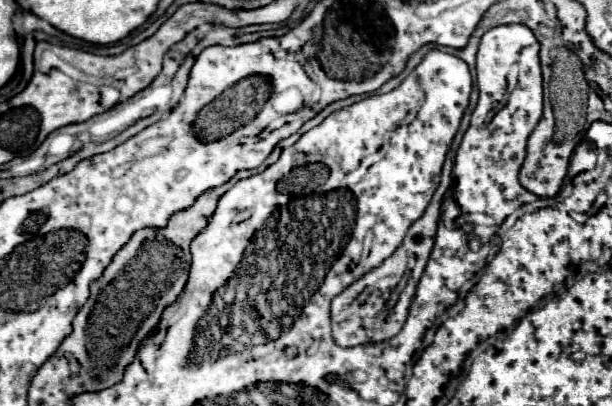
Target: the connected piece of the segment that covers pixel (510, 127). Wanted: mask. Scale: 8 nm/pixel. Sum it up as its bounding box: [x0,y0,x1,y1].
[453,24,543,222]

